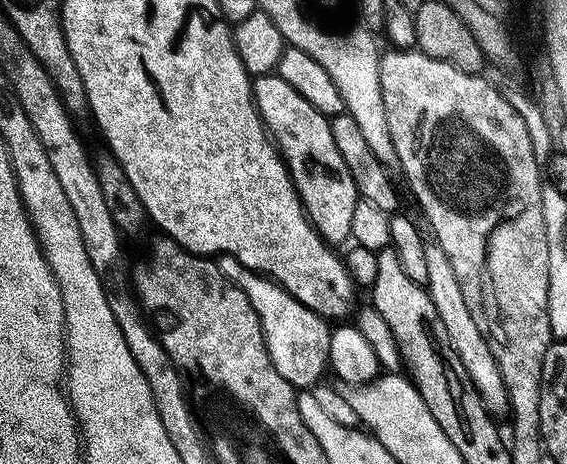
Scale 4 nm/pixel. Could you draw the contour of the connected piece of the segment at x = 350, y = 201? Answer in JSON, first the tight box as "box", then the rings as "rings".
{"box":[253,73,360,245],"rings":[[[276,73],[255,78],[253,85],[254,101],[258,104],[262,122],[290,168],[294,187],[302,198],[310,222],[331,245],[351,242],[354,234],[352,221],[356,217],[360,196],[356,181],[336,147],[331,120],[321,115],[311,103],[304,101],[304,97],[300,97],[300,93],[296,93],[296,89],[292,89],[292,85],[288,85],[288,81]]]}

